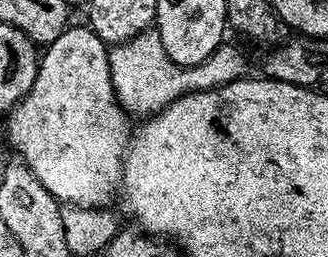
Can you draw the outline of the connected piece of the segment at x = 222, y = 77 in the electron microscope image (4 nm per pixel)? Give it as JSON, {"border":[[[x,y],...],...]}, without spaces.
{"border":[[[155,29],[142,30],[123,42],[117,42],[108,52],[110,76],[114,84],[116,101],[133,116],[151,116],[158,113],[159,110],[166,109],[173,100],[182,97],[184,94],[191,94],[194,90],[212,90],[215,86],[225,86],[231,82],[236,82],[239,78],[245,77],[246,74],[244,54],[238,47],[228,45],[220,45],[210,57],[202,60],[202,64],[179,66],[169,60],[161,51],[160,35],[156,33]]]}

